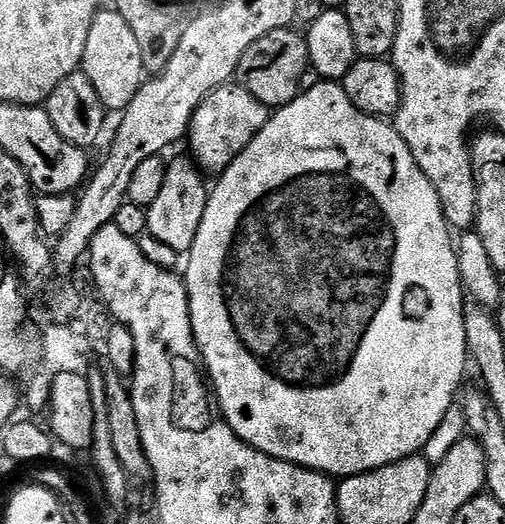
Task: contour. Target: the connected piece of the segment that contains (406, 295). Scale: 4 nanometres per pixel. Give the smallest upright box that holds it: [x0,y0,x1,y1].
[182,80,470,479]

